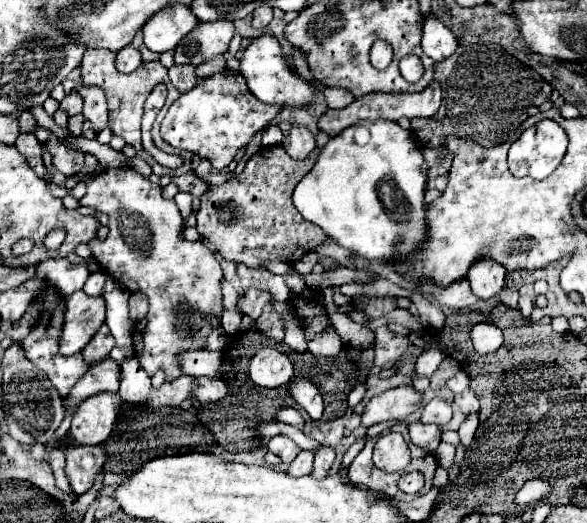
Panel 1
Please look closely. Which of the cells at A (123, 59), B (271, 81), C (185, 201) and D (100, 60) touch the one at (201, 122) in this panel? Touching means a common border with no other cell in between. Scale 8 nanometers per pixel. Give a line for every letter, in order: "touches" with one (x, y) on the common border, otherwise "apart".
A: apart
B: touches (256, 96)
C: apart
D: touches (169, 143)

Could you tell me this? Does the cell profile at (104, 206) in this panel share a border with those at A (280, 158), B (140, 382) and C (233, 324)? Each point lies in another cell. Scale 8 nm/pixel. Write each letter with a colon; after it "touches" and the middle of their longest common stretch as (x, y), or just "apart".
A: touches (208, 244)
B: touches (141, 366)
C: touches (224, 331)

